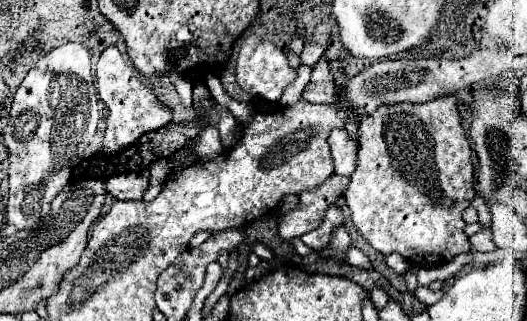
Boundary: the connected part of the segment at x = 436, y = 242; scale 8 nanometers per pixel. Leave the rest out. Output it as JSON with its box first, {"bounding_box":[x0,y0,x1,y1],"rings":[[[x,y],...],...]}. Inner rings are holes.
{"bounding_box":[345,94,475,266],"rings":[[[445,94],[445,96],[437,96],[435,100],[423,102],[423,104],[381,104],[377,110],[373,110],[371,114],[361,114],[357,120],[359,128],[357,128],[357,140],[359,140],[359,162],[355,172],[351,174],[351,186],[347,188],[345,200],[347,206],[351,208],[351,218],[355,228],[365,236],[365,240],[379,250],[381,254],[401,254],[409,264],[415,266],[423,266],[423,264],[431,264],[435,260],[453,260],[457,254],[469,252],[469,240],[465,234],[465,222],[461,218],[463,210],[471,204],[471,200],[475,198],[475,188],[473,188],[473,164],[471,164],[471,146],[469,140],[463,134],[461,128],[461,120],[459,120],[459,112],[457,112],[457,98],[455,94]]]}

